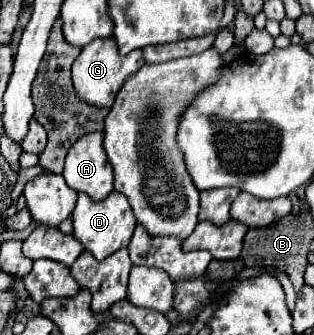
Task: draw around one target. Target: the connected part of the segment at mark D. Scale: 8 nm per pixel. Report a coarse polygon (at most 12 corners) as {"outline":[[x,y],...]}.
{"outline":[[79,194],[73,236],[97,260],[127,246],[135,216],[127,198]]}

